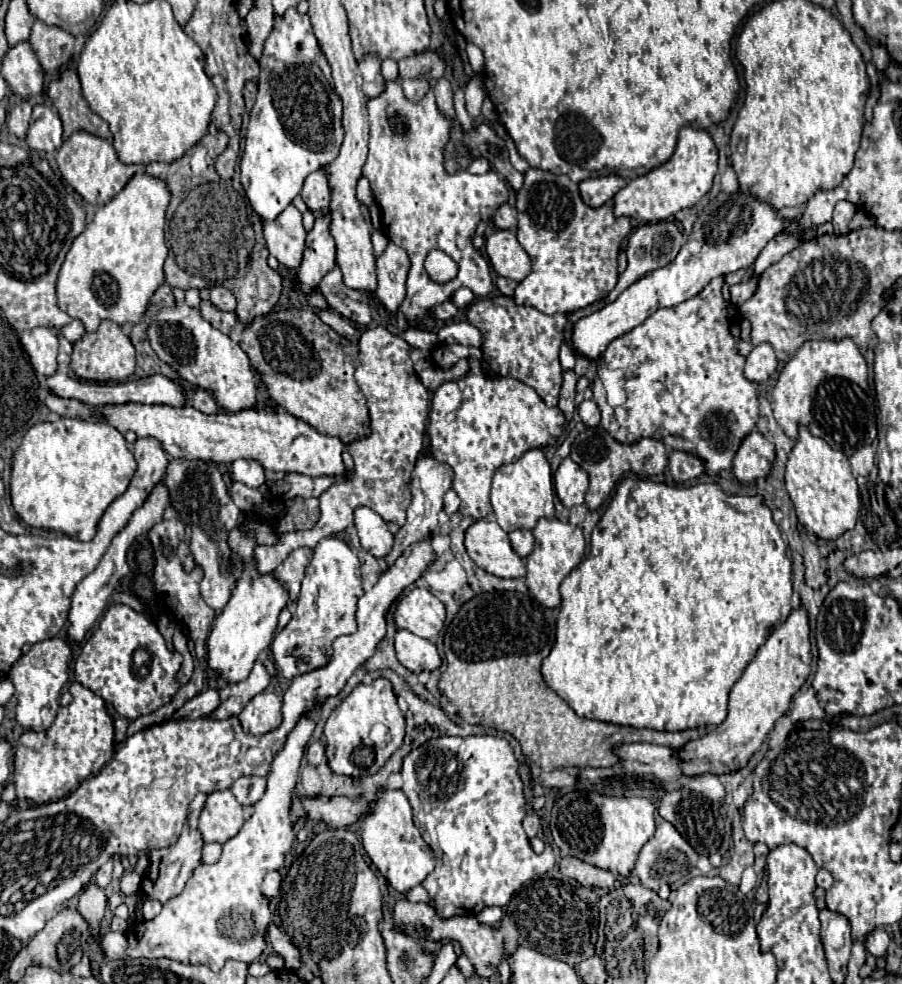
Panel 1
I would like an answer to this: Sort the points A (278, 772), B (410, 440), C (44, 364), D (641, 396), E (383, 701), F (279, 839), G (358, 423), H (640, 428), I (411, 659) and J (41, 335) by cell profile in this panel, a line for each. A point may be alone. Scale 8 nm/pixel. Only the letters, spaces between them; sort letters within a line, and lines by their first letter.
A F
B
C J
D H
E
G
I

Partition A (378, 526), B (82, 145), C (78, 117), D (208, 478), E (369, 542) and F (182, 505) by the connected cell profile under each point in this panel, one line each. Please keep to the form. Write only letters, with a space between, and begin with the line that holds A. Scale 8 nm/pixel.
A E
B
C
D F

